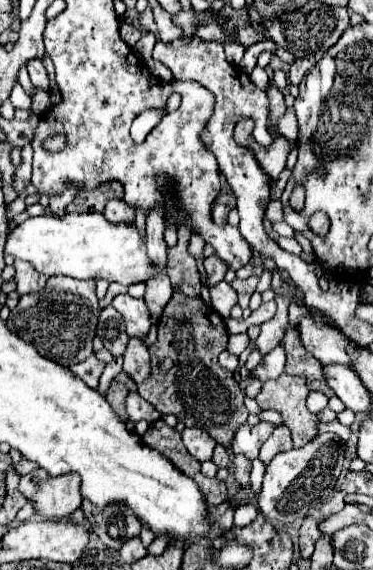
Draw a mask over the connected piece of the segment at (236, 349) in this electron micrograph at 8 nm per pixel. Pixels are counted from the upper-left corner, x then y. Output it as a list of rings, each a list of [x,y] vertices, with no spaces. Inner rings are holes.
[[[239,333],[239,335],[229,335],[229,351],[235,355],[241,355],[241,351],[249,345],[249,335],[247,333]]]

